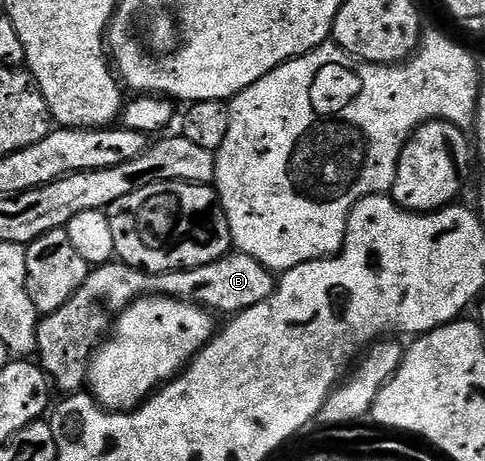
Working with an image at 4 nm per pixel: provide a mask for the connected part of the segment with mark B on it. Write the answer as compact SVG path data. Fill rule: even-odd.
M230 253L224 255L219 261L196 267L190 271L168 271L166 275L150 275L148 271L139 271L136 267L128 267L120 261L110 261L90 270L83 285L74 295L50 315L44 316L35 328L35 355L39 366L49 376L52 386L61 390L61 393L77 393L86 386L89 378L89 360L99 344L110 334L111 328L116 324L118 315L129 308L129 304L136 299L147 295L168 295L171 299L183 299L187 303L195 303L198 307L205 308L210 313L222 311L225 317L232 317L238 311L246 311L259 305L275 290L274 272L268 271L255 257Z

